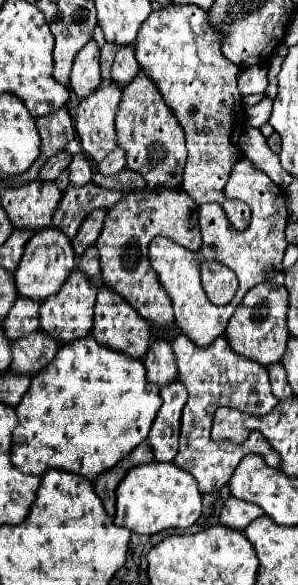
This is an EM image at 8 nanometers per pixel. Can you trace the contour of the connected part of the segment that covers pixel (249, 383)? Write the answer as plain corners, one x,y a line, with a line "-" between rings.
180,334
172,342
172,350
176,354
176,366
178,366
178,380
186,386
188,390
188,402
182,410
182,434
180,434
180,450
174,458
174,464
188,474
192,474
198,482
198,490
202,494
214,494
220,492
222,486
226,486
240,464
240,460
246,454
258,454
264,458
268,466
280,466
280,456
268,446
268,441
253,430
244,444
234,444
226,442
212,442
210,440
210,428
212,428
212,418
216,408
228,406
236,408
242,412
248,412
252,416
266,416
268,412
274,410
278,404
276,396
270,390
270,380
268,380
268,370
252,360
246,360
238,356
226,342
224,336
216,338
210,348
198,348
192,344
184,334

